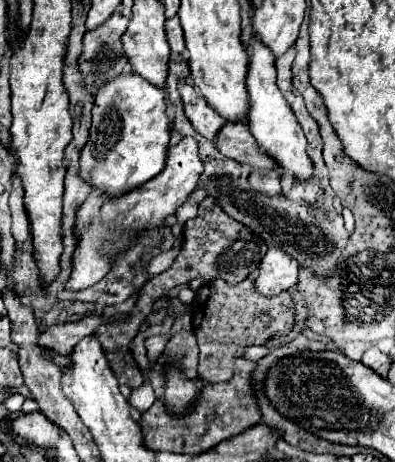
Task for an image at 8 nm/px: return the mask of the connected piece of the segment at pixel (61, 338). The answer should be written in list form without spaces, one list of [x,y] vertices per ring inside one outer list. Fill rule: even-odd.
[[[82,319],[78,323],[62,323],[46,327],[44,331],[40,331],[40,341],[42,345],[56,349],[60,355],[66,355],[88,333],[92,333],[92,327],[86,325],[86,319]]]

